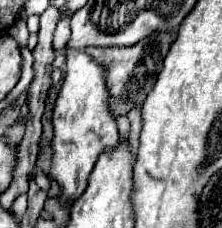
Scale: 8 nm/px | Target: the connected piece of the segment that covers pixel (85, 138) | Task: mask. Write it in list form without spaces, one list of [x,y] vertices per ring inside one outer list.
[[[66,48],[66,72],[54,108],[54,162],[52,178],[60,184],[62,198],[78,198],[86,190],[88,176],[102,150],[118,142],[116,118],[110,110],[106,66],[94,62],[84,50]]]

